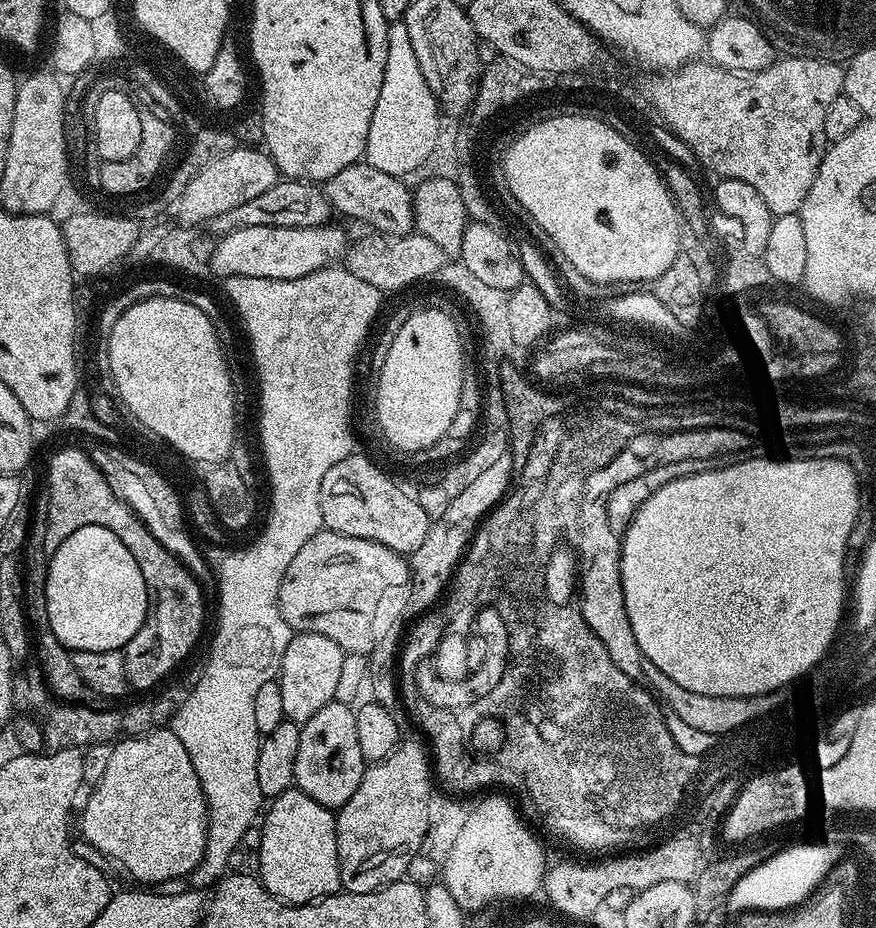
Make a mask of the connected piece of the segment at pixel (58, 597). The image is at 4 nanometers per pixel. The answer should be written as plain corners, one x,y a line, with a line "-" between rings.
82,526
57,548
45,580
46,614
58,642
73,653
114,651
138,634
148,613
148,587
134,562
134,554
122,546
122,538
106,526

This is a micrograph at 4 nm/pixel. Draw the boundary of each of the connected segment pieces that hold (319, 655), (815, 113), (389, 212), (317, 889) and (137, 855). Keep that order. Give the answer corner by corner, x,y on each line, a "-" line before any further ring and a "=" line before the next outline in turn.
301,632
289,639
286,654
282,654
282,666
278,677
282,690
282,710
287,719
303,726
318,710
335,701
335,691
338,687
338,678
341,677
345,655
338,642
322,634
=
811,54
785,55
783,58
777,59
769,68
758,70
756,73
731,72
727,68
720,68
719,65
711,62
700,63
686,63
684,72
664,81
664,84
660,84
660,87
656,88
656,104
659,105
660,111
664,112
668,120
671,120
672,127
676,128
675,139
679,143
684,143
696,155
697,162
713,172
713,177
747,182
750,186
754,186
754,190
758,190
758,194
762,194
762,202
766,202
766,206
770,206
773,217
799,213
801,206
806,202
806,194
810,194
810,186
814,186
814,178
824,160
826,145
829,143
824,133
826,110
830,107
830,102
837,100
843,93
845,65
836,64
835,59
824,59
=
357,162
346,166
334,178
323,181
322,187
333,209
352,220
361,220
369,224
369,229
385,236
405,236
414,228
413,189
404,185
398,176
391,176
366,162
=
293,786
267,805
259,828
261,836
258,879
270,895
295,906
319,902
324,897
335,896
341,891
333,809
314,802
310,794
=
171,727
157,728
154,732
147,732
145,736
129,736
112,744
110,763
107,764
102,778
95,781
92,793
84,804
84,813
80,816
80,832
84,840
92,848
97,848
104,856
113,856
130,875
136,880
141,880
144,886
164,886
167,880
176,880
179,876
189,877
200,864
204,856
204,847
208,841
208,803
204,801
204,791
200,785
198,774
194,770
194,762
190,762
190,754
186,754
186,746
178,742
172,733

